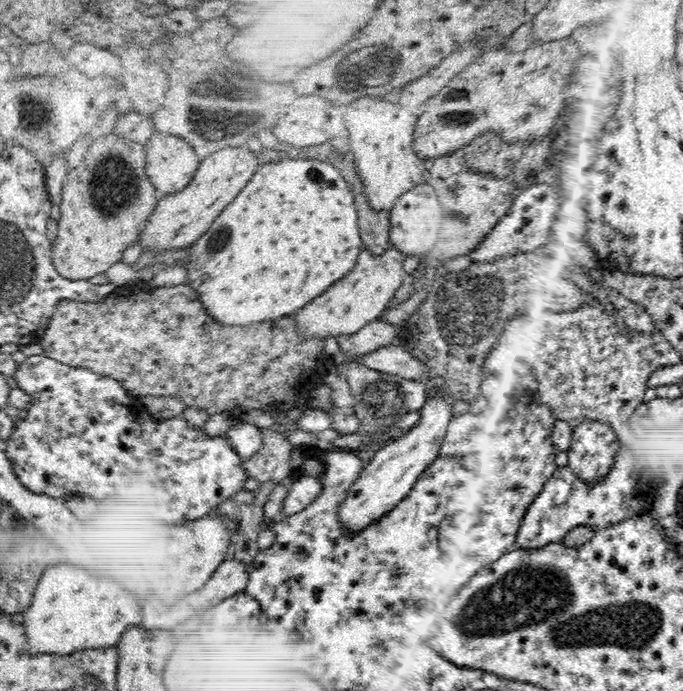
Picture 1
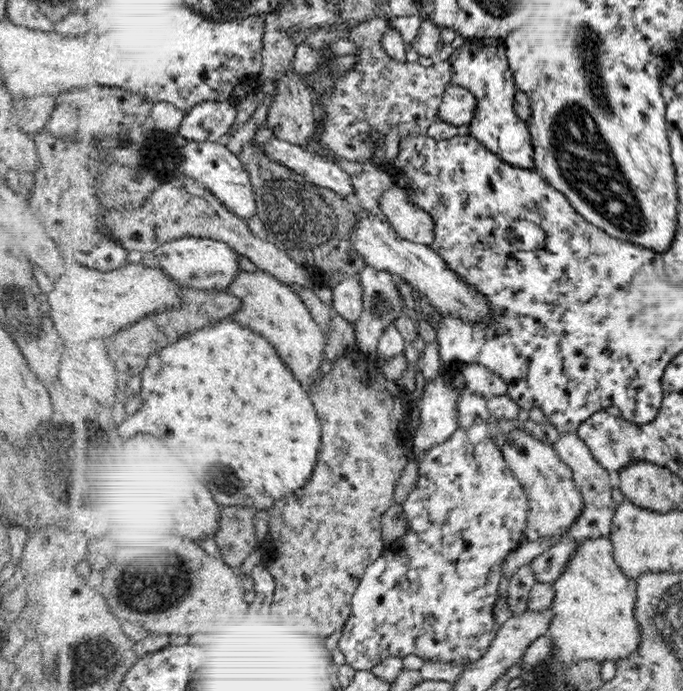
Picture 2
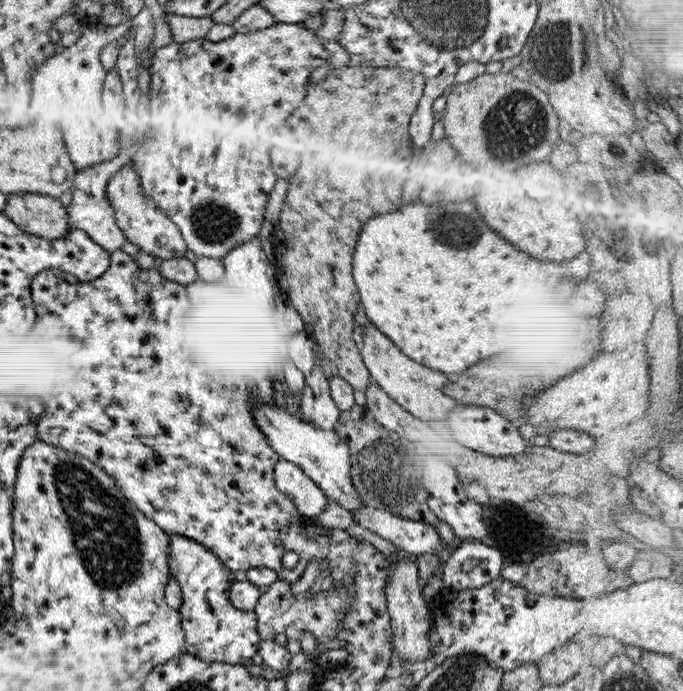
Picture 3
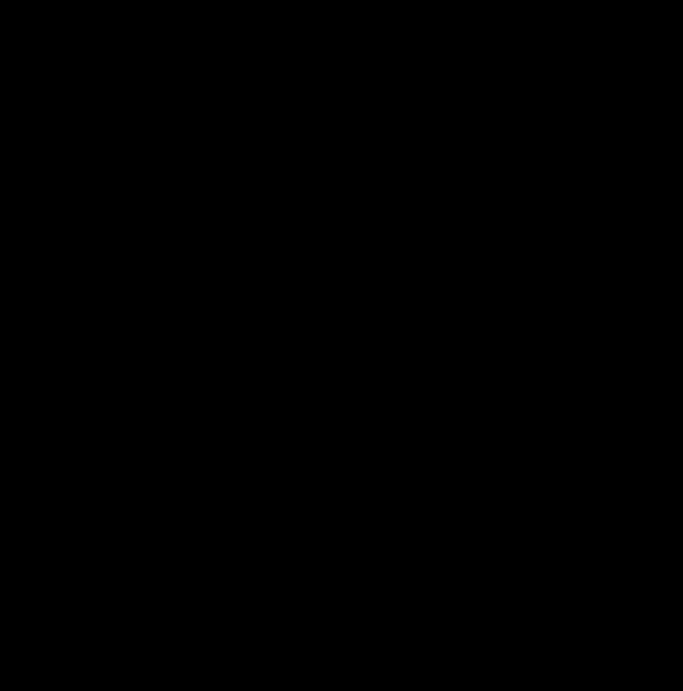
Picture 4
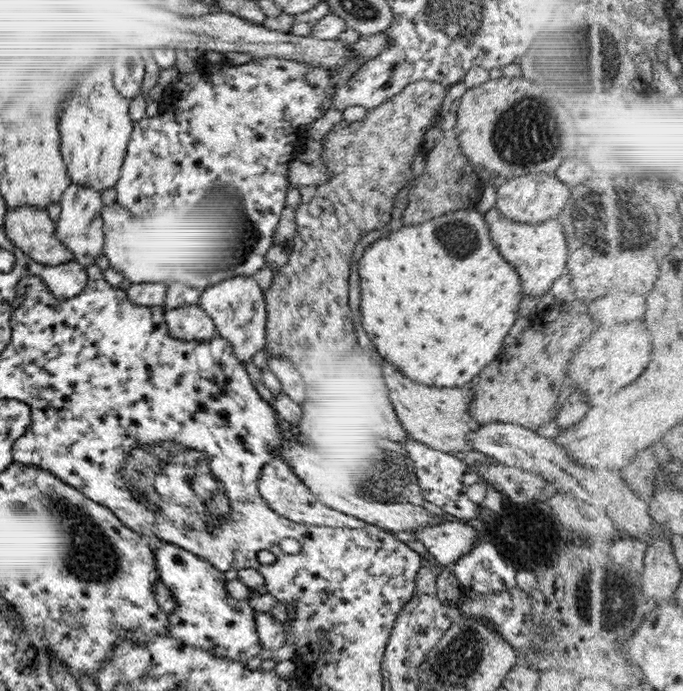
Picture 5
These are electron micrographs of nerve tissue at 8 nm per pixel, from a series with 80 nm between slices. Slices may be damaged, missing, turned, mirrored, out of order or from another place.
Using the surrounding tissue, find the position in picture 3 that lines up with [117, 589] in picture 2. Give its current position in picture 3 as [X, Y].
[543, 117]

